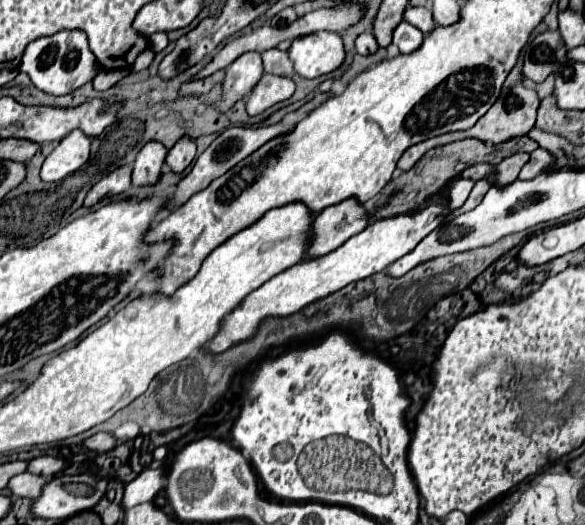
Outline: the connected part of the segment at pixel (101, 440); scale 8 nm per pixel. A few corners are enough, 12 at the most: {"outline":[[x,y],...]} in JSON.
{"outline":[[107,432],[87,438],[87,450],[99,454],[115,448],[117,442]]}

